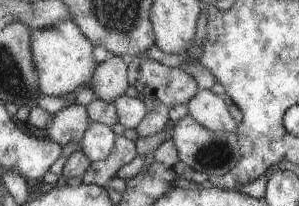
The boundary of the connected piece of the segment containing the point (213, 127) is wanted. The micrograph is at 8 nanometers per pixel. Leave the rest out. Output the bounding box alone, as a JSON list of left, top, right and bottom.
[185,89,238,133]

